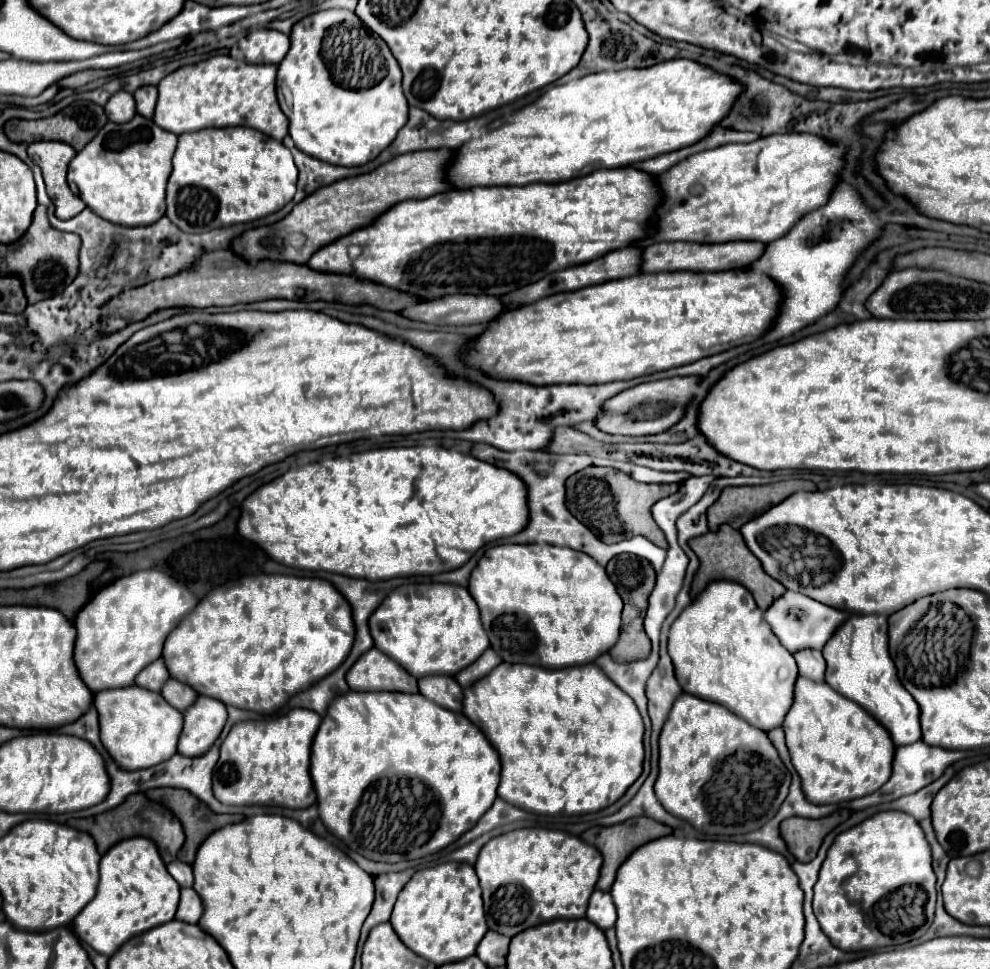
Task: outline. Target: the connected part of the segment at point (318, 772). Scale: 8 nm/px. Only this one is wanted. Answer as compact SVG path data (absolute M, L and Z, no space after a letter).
M346 692L328 708L328 714L324 716L314 742L312 742L312 758L310 758L310 776L314 790L318 794L318 812L320 818L330 834L334 834L338 840L342 840L350 850L366 856L368 860L376 862L400 862L400 860L416 860L424 858L428 854L436 854L454 840L458 840L464 832L468 832L478 818L490 808L490 804L496 800L496 788L500 782L500 760L498 752L492 748L492 744L486 740L486 736L474 726L470 720L466 720L460 712L450 712L432 700L426 700L422 694L404 694L404 692Z

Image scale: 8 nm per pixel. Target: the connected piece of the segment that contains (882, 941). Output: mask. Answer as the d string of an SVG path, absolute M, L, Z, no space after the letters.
M900 810L878 812L838 834L814 886L814 914L830 942L842 950L874 950L916 940L930 928L934 920L934 906L936 874L932 870L930 844L924 838L920 824Z

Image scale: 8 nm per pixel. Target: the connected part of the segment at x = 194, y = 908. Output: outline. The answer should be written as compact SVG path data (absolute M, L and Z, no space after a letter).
M182 888L180 890L180 904L176 912L176 920L196 924L202 916L202 900L194 892L194 888Z

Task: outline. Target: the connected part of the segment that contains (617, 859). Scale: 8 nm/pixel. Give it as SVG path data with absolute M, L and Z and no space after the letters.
M630 818L622 824L616 824L616 826L592 826L588 828L582 838L588 842L588 844L594 844L602 856L604 856L604 864L602 864L602 872L600 872L600 880L596 884L598 890L610 890L612 884L614 884L614 878L616 878L616 870L620 868L620 864L642 844L654 840L654 838L662 838L662 836L670 836L672 834L672 828L670 826L664 826L652 818Z

